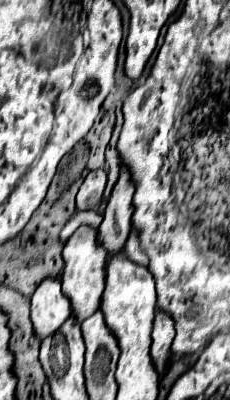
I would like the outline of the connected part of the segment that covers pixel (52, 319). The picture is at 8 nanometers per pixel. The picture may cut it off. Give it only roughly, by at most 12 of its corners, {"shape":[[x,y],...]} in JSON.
{"shape":[[47,278],[31,296],[39,340],[69,318],[59,278]]}

